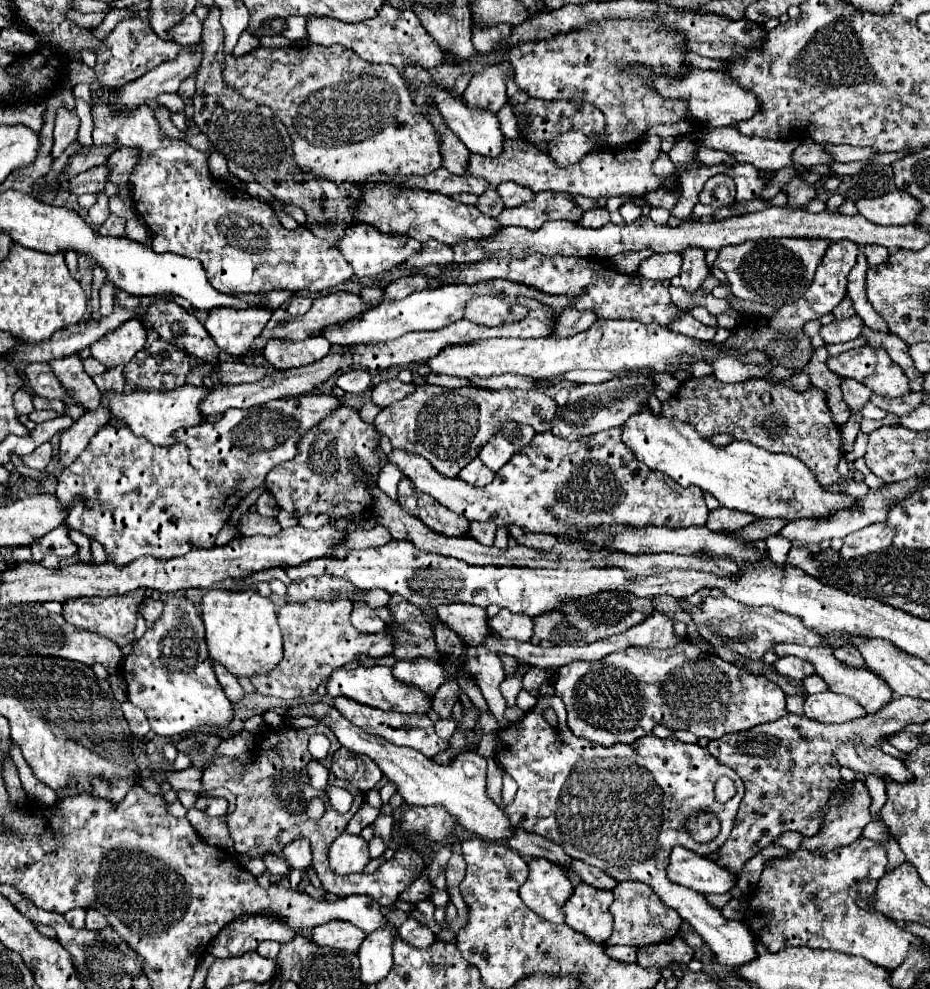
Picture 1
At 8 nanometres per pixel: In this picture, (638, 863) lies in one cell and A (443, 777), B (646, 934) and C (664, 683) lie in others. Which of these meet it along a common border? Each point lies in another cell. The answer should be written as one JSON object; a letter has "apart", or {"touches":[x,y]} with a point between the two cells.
{"A":{"touches":[508,818]},"B":{"touches":[656,895]},"C":{"touches":[591,739]}}

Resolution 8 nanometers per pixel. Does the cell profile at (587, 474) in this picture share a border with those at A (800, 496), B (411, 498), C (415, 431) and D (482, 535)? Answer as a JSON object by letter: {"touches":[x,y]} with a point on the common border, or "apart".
{"A":{"touches":[656,470]},"B":{"touches":[436,500]},"C":{"touches":[427,460]},"D":{"touches":[483,522]}}

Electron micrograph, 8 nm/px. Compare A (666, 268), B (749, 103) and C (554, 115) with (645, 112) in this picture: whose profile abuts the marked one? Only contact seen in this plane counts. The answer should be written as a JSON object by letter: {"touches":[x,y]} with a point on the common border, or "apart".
{"A":"apart","B":{"touches":[679,98]},"C":{"touches":[551,100]}}

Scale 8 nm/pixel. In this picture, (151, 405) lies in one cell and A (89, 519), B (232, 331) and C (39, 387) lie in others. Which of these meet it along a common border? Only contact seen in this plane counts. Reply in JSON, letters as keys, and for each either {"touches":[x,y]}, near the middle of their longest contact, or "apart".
{"A":{"touches":[161,445]},"B":"apart","C":"apart"}

